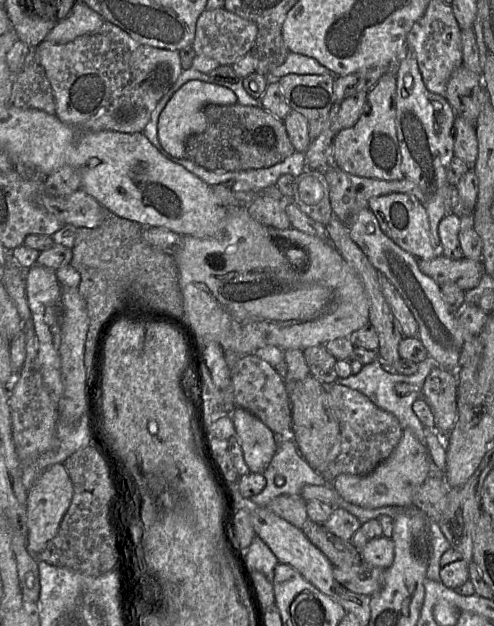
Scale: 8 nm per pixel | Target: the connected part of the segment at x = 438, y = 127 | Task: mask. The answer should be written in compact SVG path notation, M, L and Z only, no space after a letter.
M407 46L405 58L396 65L396 133L400 146L402 170L405 177L412 180L425 195L426 209L433 246L440 254L440 237L438 226L441 219L449 214L449 187L447 169L454 156L454 121L455 112L450 103L443 96L433 94L427 90L419 71L415 54Z

